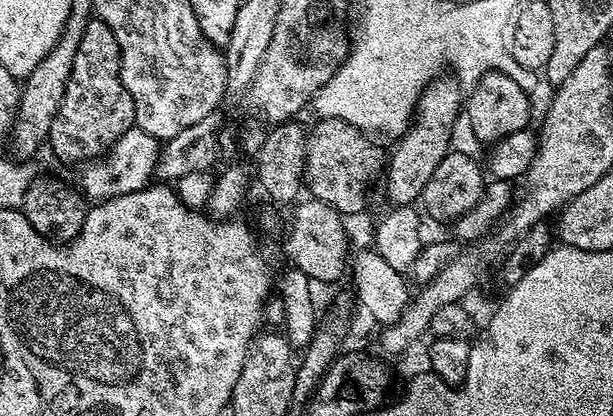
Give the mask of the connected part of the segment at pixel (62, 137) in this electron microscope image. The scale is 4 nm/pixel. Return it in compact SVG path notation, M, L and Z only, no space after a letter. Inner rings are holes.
M93 18L86 26L86 34L82 34L78 54L74 54L74 66L66 82L66 94L50 126L47 147L52 147L58 159L80 166L99 160L135 123L134 98L130 98L130 90L122 86L120 77L118 38L114 38L114 30L110 30L106 22Z

